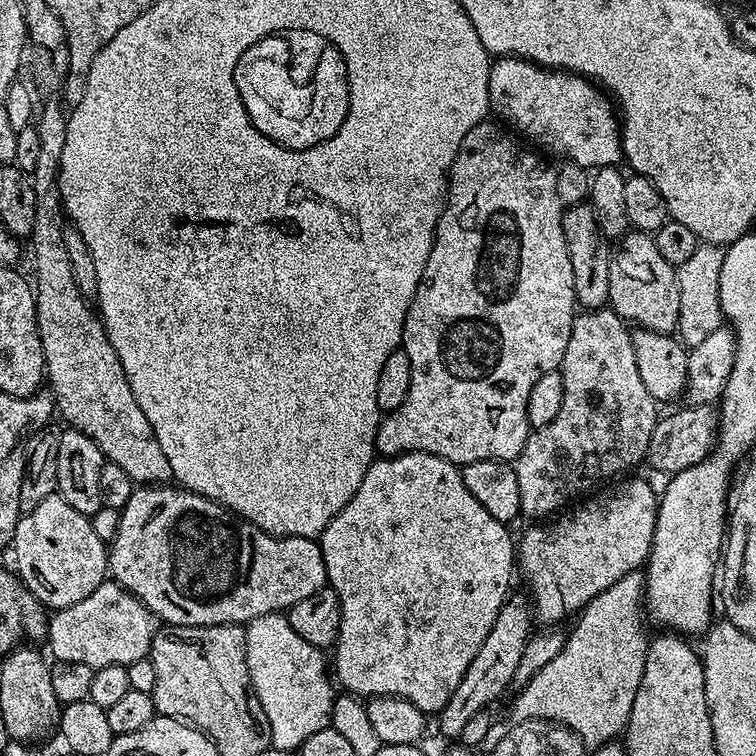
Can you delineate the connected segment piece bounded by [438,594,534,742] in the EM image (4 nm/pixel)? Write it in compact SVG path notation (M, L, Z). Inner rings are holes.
M509 595L504 605L498 610L498 618L494 618L494 626L490 626L490 634L486 634L486 642L478 646L478 654L474 654L474 662L466 666L466 674L462 674L462 682L450 694L446 706L440 709L440 732L448 742L459 741L462 726L474 718L474 714L485 711L504 691L512 688L514 670L522 662L522 652L526 650L528 637L533 635L534 613L529 597Z

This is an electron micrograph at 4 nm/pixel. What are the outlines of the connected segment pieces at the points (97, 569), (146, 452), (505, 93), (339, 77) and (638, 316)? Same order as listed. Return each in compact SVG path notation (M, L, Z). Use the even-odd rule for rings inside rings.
M59 494L42 498L34 510L21 515L10 552L16 555L14 568L20 580L48 610L69 608L74 602L82 602L109 575L106 541L94 534L91 519L78 514Z
M56 100L50 101L41 112L39 109L35 117L34 126L38 130L39 153L38 163L34 165L34 170L30 174L34 186L34 230L30 243L32 243L32 260L36 263L36 280L34 276L36 329L40 331L46 384L50 389L55 411L59 415L60 412L64 415L63 423L86 434L86 438L90 438L90 442L94 442L94 446L102 450L107 463L126 470L133 485L166 484L172 480L170 462L162 446L158 446L158 438L150 422L146 422L146 414L142 414L142 406L138 406L134 398L134 390L130 390L130 382L126 382L126 370L122 370L122 362L118 362L118 354L114 354L114 346L110 346L110 338L104 329L103 320L90 303L89 297L84 296L82 290L78 290L78 282L74 282L74 270L70 270L70 258L66 254L64 241L66 213L60 197L60 163L62 150L66 147L68 116L63 112L65 109L61 101Z
M502 56L492 60L488 107L501 116L499 119L513 133L521 132L529 145L545 148L561 156L561 161L589 170L611 168L621 163L624 145L620 143L617 109L586 76L544 68L520 56Z
M290 26L264 32L258 42L244 48L238 66L234 66L234 82L238 86L240 108L244 108L249 126L277 142L283 141L283 136L296 142L299 136L319 137L337 132L348 124L348 115L352 113L352 68L348 65L348 56L344 56L344 48L340 48L332 36L316 32L316 28Z
M629 230L610 252L608 304L629 325L651 332L672 334L678 322L676 268L658 254L655 239L647 232ZM617 247L617 248L616 248Z

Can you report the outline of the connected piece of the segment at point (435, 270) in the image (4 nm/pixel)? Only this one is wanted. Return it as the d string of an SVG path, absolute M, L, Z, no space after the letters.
M485 122L474 126L474 130L462 138L462 146L448 172L448 194L444 209L440 211L440 221L436 223L436 233L432 236L430 258L426 258L426 270L422 270L418 290L414 290L410 310L406 310L404 319L402 351L406 358L410 358L410 391L406 394L406 402L402 402L398 410L387 413L381 419L376 431L376 451L381 457L400 456L403 452L425 452L457 466L483 460L515 461L516 455L528 441L530 390L534 390L534 382L538 382L542 374L557 371L566 354L566 342L570 342L570 330L578 305L574 294L574 270L570 267L570 254L562 234L565 205L558 198L556 173L535 156L537 153L531 147L523 143L515 144L511 140L513 137L499 123L496 124Z

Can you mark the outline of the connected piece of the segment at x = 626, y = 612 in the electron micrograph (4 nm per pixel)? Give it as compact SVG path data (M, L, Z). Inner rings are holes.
M631 572L626 574L626 578L618 578L618 582L614 582L614 586L610 586L610 590L602 590L602 594L598 594L589 602L585 608L579 613L577 622L568 632L568 640L562 646L562 654L558 654L551 662L546 662L546 666L542 666L542 670L538 670L538 674L534 674L534 678L528 680L525 688L519 689L516 694L516 702L512 706L512 712L516 718L525 720L551 720L557 724L566 724L569 728L579 729L580 716L604 716L608 712L608 692L625 692L631 693L634 688L634 672L632 676L632 660L636 662L643 661L646 651L646 635L644 636L644 624L646 625L646 609L644 607L644 572Z

